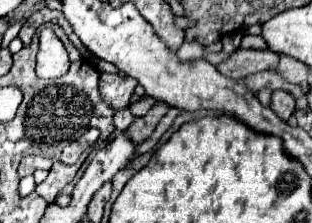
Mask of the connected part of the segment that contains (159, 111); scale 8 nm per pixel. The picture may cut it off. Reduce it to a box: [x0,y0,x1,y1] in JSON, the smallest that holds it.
[126,103,168,145]

